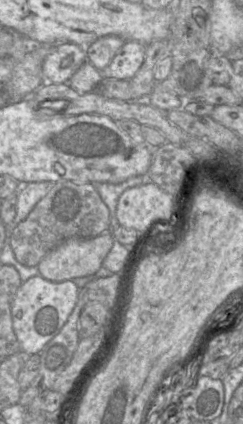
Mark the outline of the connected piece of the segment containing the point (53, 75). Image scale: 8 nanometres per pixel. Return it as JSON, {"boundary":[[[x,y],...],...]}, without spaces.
{"boundary":[[[63,42],[52,45],[43,62],[46,83],[68,83],[75,72],[87,61],[85,47]]]}

